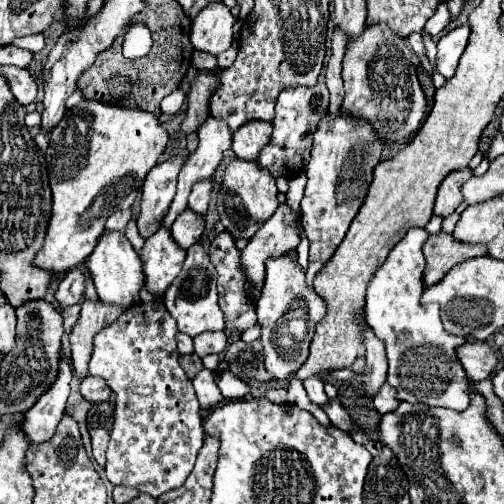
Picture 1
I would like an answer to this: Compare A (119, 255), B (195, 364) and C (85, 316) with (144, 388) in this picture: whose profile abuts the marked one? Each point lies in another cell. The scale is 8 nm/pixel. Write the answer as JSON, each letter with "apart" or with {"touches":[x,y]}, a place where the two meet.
{"A":{"touches":[131,308]},"B":{"touches":[183,369]},"C":{"touches":[94,339]}}

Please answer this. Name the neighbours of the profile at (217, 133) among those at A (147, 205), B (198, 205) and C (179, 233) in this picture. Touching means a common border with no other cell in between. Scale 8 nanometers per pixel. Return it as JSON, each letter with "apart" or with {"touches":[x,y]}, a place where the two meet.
{"A":{"touches":[175,191]},"B":{"touches":[192,189]},"C":{"touches":[178,217]}}

